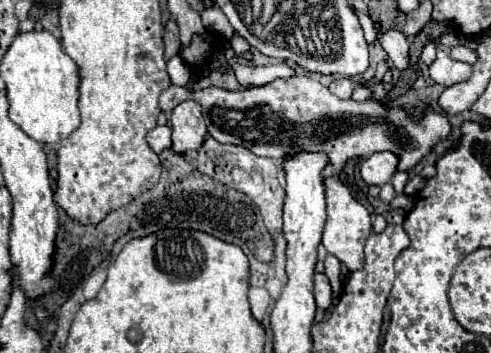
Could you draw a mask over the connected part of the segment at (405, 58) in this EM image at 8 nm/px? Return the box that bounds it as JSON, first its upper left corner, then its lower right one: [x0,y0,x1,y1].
[378,30,410,70]

